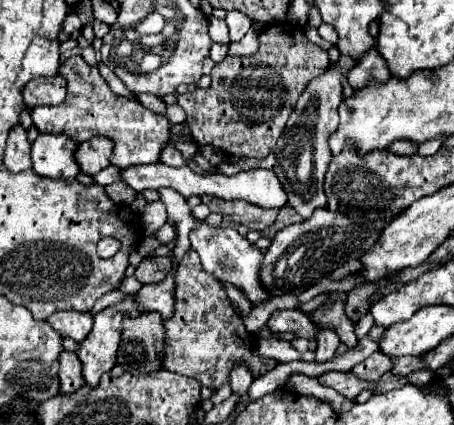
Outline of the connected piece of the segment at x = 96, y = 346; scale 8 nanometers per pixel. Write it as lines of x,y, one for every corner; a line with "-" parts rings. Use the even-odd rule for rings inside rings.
126,294
118,304
112,304
108,308
104,308
102,312
98,312
94,316
94,328
92,332
86,336
86,340
80,344
78,348
78,358
82,360
84,364
84,378
86,378
86,384
88,386
96,386
100,376
108,370
114,368
116,364
116,352
118,352
118,344
120,344
120,338
122,338
122,320
124,320
124,314
130,314
130,316
140,316
142,312
138,310
138,302
136,302
136,294

